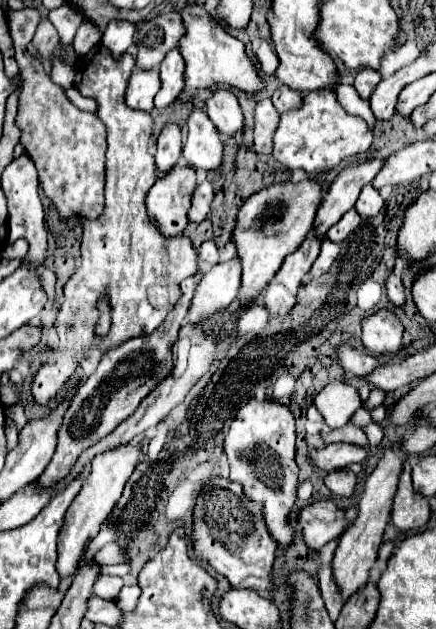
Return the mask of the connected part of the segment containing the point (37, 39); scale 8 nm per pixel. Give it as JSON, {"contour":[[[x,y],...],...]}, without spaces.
{"contour":[[[43,17],[41,23],[39,23],[39,27],[37,27],[37,33],[33,37],[33,45],[39,49],[39,53],[43,57],[51,59],[51,53],[53,53],[53,49],[55,49],[57,43],[59,43],[59,35],[57,35],[55,25],[47,17]]]}

